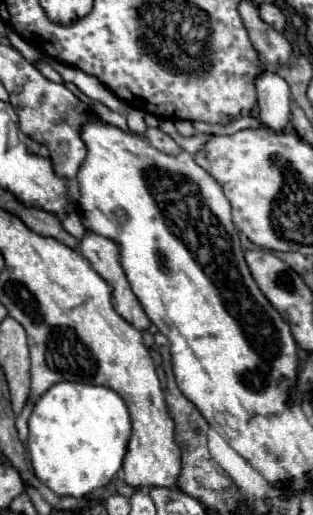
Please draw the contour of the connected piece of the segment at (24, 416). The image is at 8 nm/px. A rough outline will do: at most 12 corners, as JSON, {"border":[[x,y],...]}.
{"border":[[26,404],[22,414],[16,418],[16,428],[22,444],[28,438],[28,418],[32,406]]}

